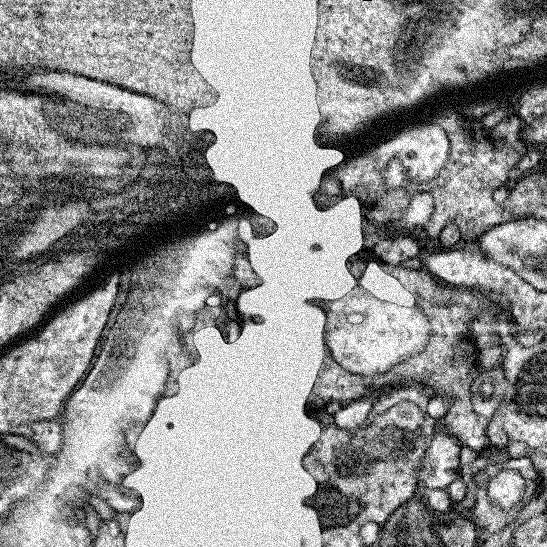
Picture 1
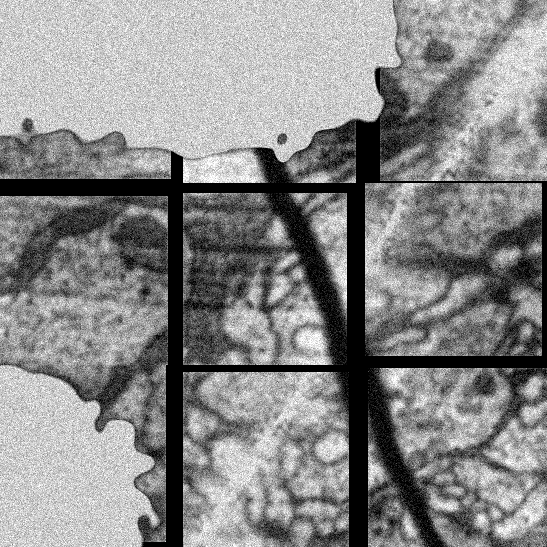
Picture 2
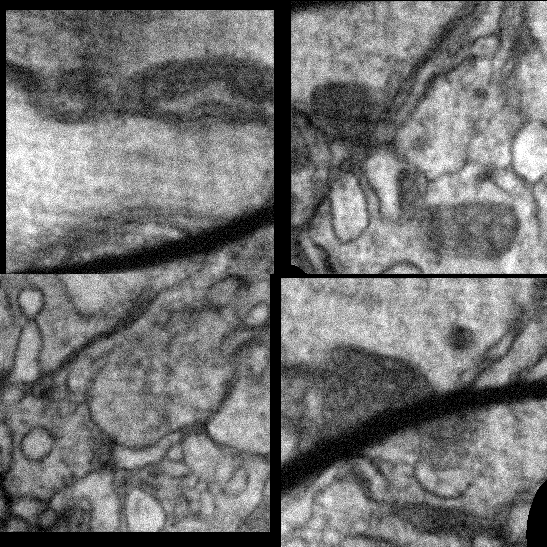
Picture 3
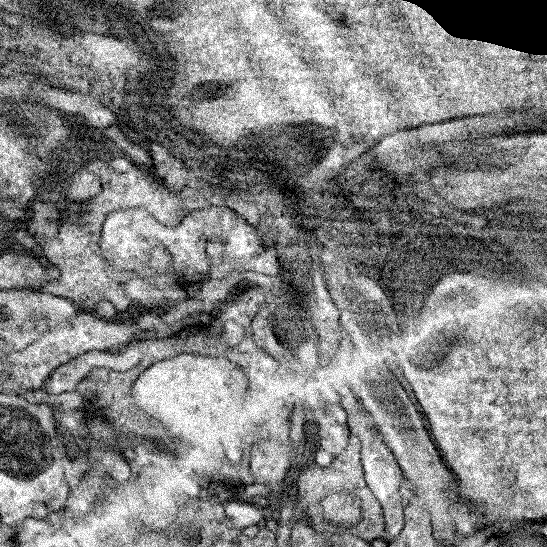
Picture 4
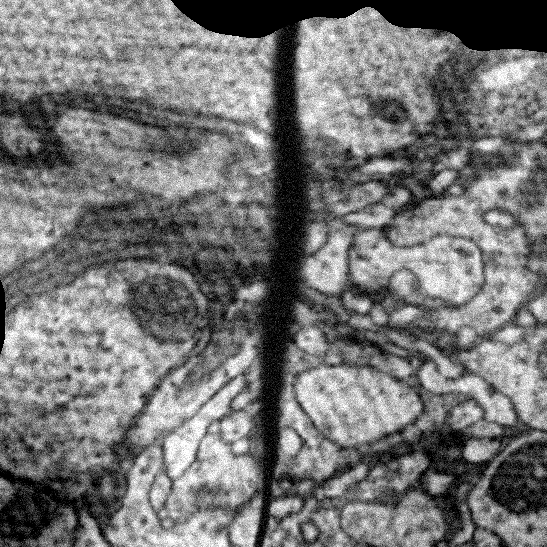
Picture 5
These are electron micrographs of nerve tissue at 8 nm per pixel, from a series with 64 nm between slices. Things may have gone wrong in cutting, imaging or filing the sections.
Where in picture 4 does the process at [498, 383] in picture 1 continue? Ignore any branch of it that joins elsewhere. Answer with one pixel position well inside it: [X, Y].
[75, 453]

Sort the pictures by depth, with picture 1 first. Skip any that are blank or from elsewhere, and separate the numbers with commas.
1, 4, 5, 3, 2

